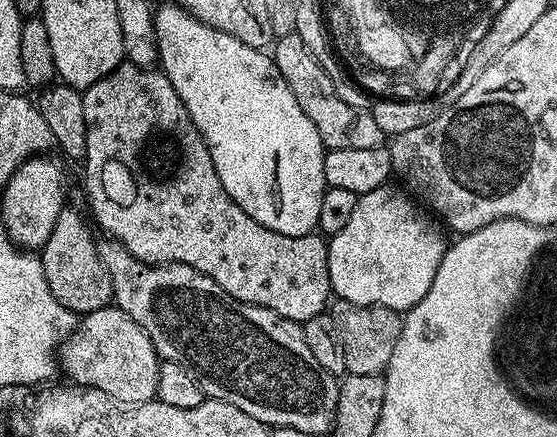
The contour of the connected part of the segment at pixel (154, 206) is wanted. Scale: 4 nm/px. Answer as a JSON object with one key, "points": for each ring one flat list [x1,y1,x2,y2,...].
{"points":[[129,63,117,65,112,72,104,75,104,79,96,79,96,83,92,83,92,87,85,89,82,98,84,99,84,123,88,127,86,156,81,162,81,165,83,164,82,173,86,176,86,201,90,204,91,214,89,213,89,216,92,218,93,224,97,228,99,225,106,232,103,234,107,238,120,242,131,255,140,259,145,265,175,264,192,267,196,271,208,275,220,287,224,287,224,291,228,291,228,295,232,295,232,299,240,299,247,301,250,305,264,307,268,311,276,311,276,315,284,315,284,319,292,319,301,323,312,319,327,308,332,297,330,276,328,275,327,242,317,232,306,233,302,237,280,235,280,231,272,231,268,227,256,223,256,219,252,219,252,215,245,213,234,202,232,195,228,195,228,191,224,191,224,187,216,175,212,155,208,151,200,131,196,131,196,123,192,123,192,115,188,115,188,107,184,107,180,95,176,95,176,87,172,87,172,83,168,83,166,74,162,72,161,68]]}

